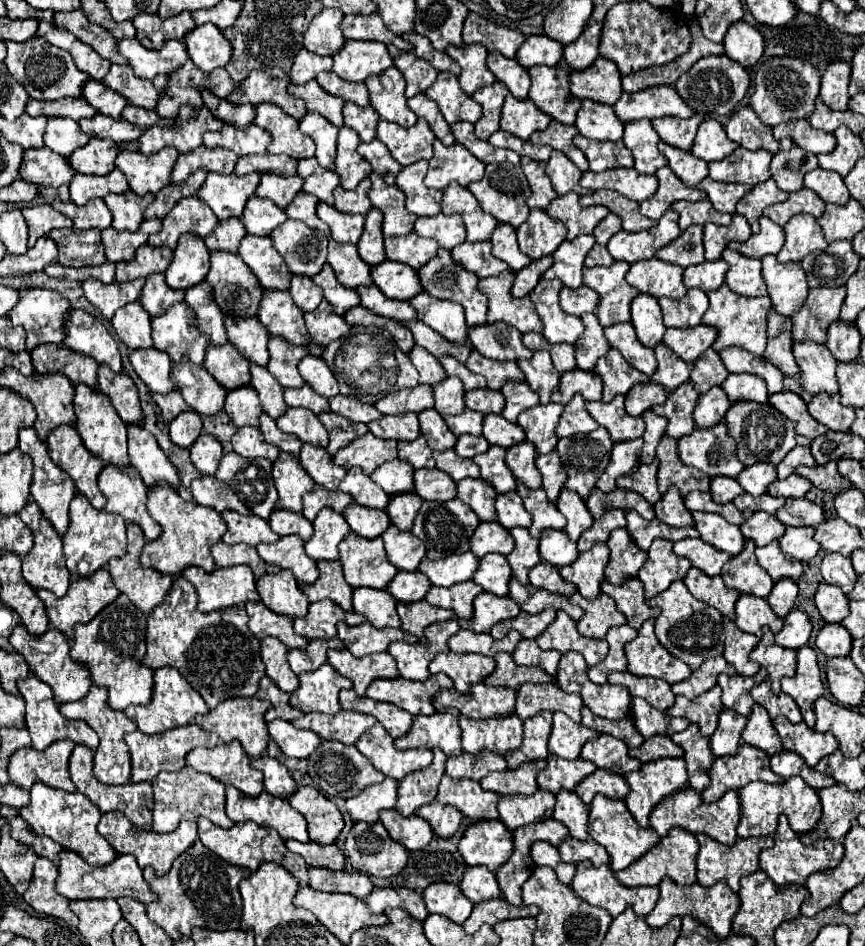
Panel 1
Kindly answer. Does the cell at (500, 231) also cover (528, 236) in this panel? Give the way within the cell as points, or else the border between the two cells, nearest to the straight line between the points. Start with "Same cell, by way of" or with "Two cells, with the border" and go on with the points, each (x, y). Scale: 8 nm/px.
Two cells, with the border (516, 228), (519, 247), (521, 248), (521, 251), (525, 255), (527, 255), (527, 257), (530, 257), (532, 260)

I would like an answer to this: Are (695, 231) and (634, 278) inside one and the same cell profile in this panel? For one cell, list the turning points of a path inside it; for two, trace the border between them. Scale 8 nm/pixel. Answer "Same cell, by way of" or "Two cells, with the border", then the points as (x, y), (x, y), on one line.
Two cells, with the border (655, 256), (659, 259), (662, 259), (663, 261), (668, 261), (669, 263), (680, 265), (682, 268), (684, 268)

